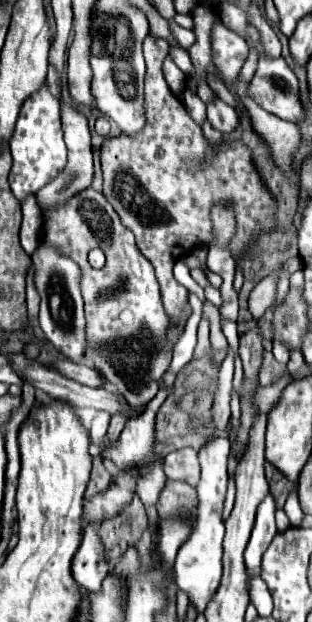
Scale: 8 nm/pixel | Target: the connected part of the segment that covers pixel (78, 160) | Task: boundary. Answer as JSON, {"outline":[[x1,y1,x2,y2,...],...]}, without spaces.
{"outline":[[60,98,62,104,62,130,64,130,64,140,66,140,66,148,68,148,68,164,66,170,62,170,62,174,58,174,58,178,54,178,54,182,50,182,50,186,44,186,38,192,38,202,42,208,52,206,52,204,62,204,66,200,70,200,74,194,78,194,78,190,84,190,90,186,92,182,92,146,90,146,90,130,88,130,88,120,72,106,66,106,64,100]]}

